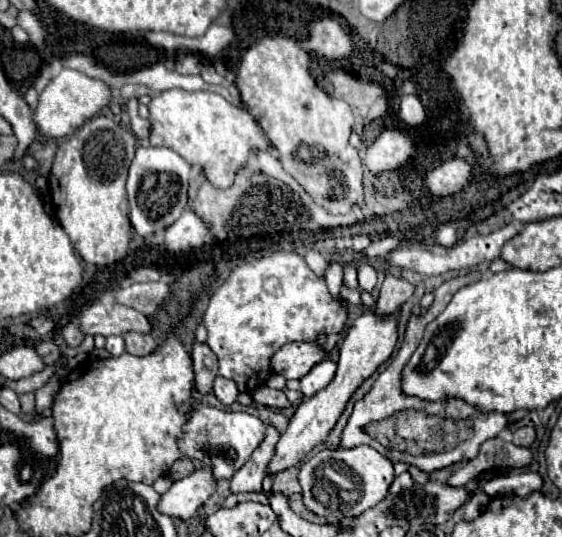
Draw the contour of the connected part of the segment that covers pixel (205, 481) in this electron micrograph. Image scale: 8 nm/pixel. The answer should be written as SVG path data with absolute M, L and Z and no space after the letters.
M196 469L192 475L178 479L172 487L160 495L158 511L172 517L188 521L206 503L214 491L214 477L206 469Z

